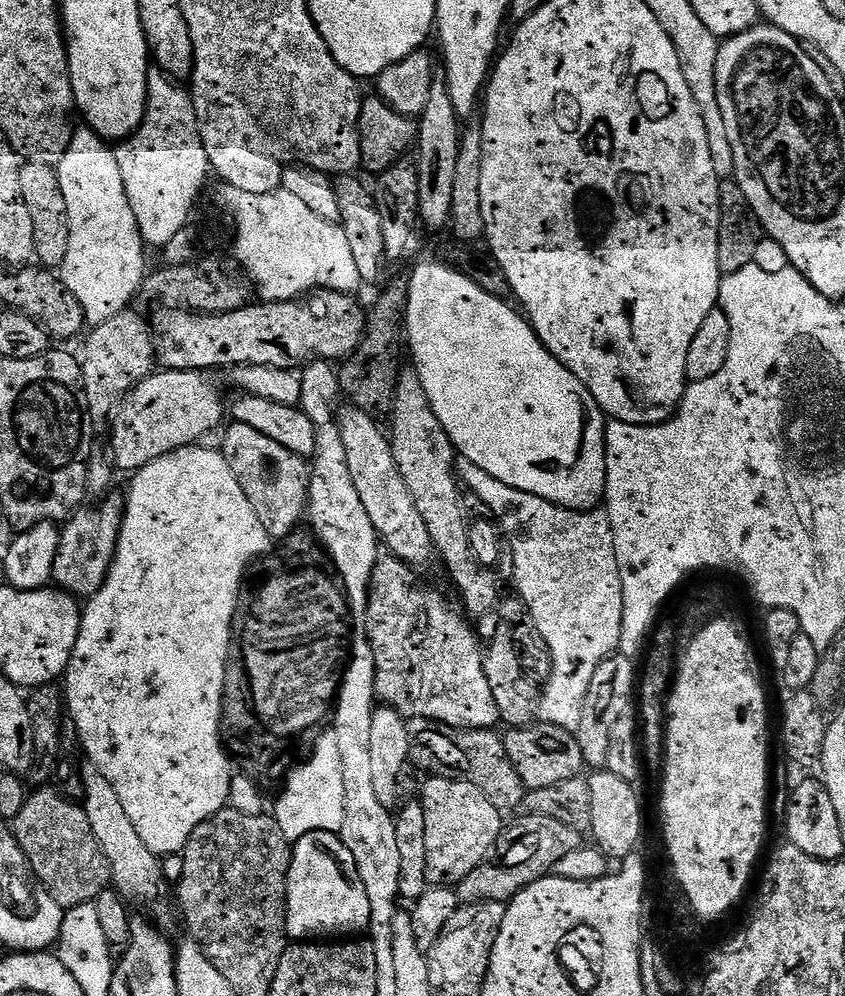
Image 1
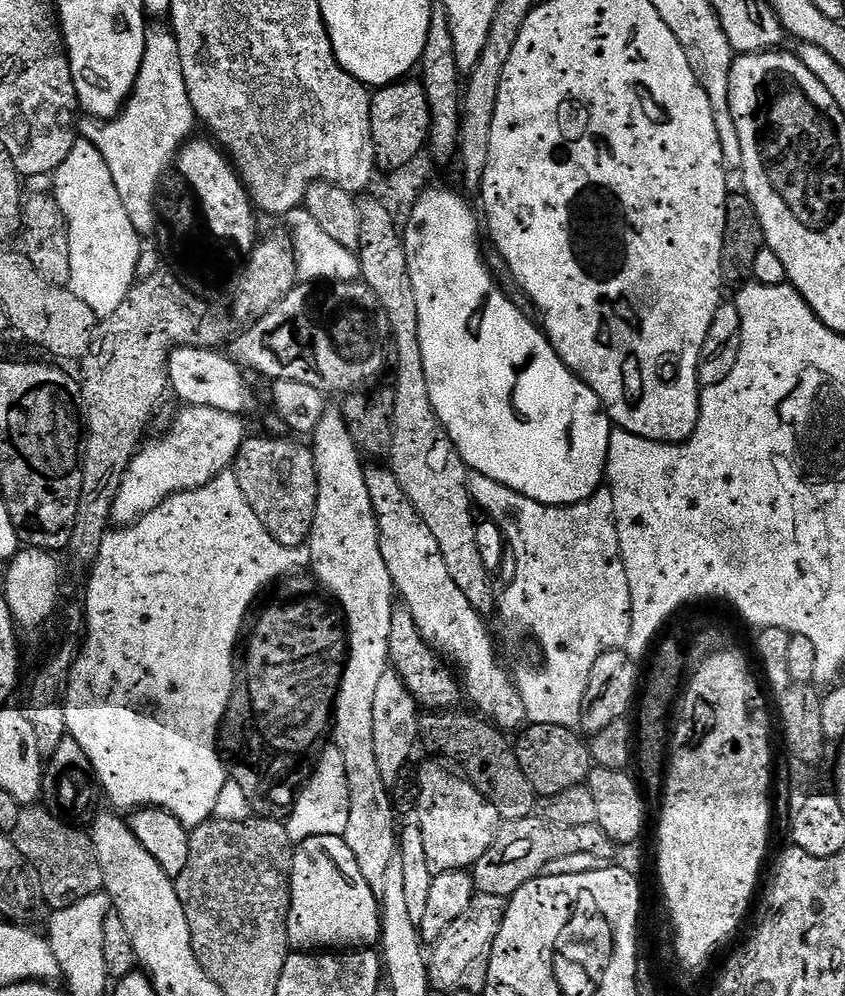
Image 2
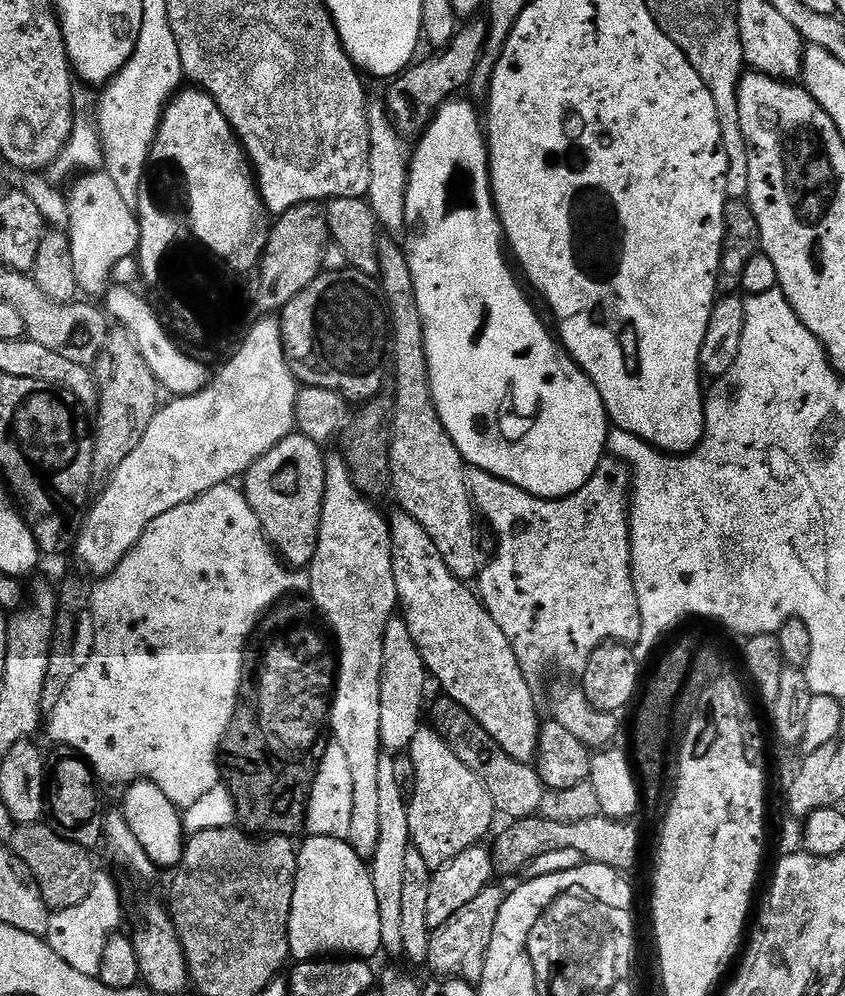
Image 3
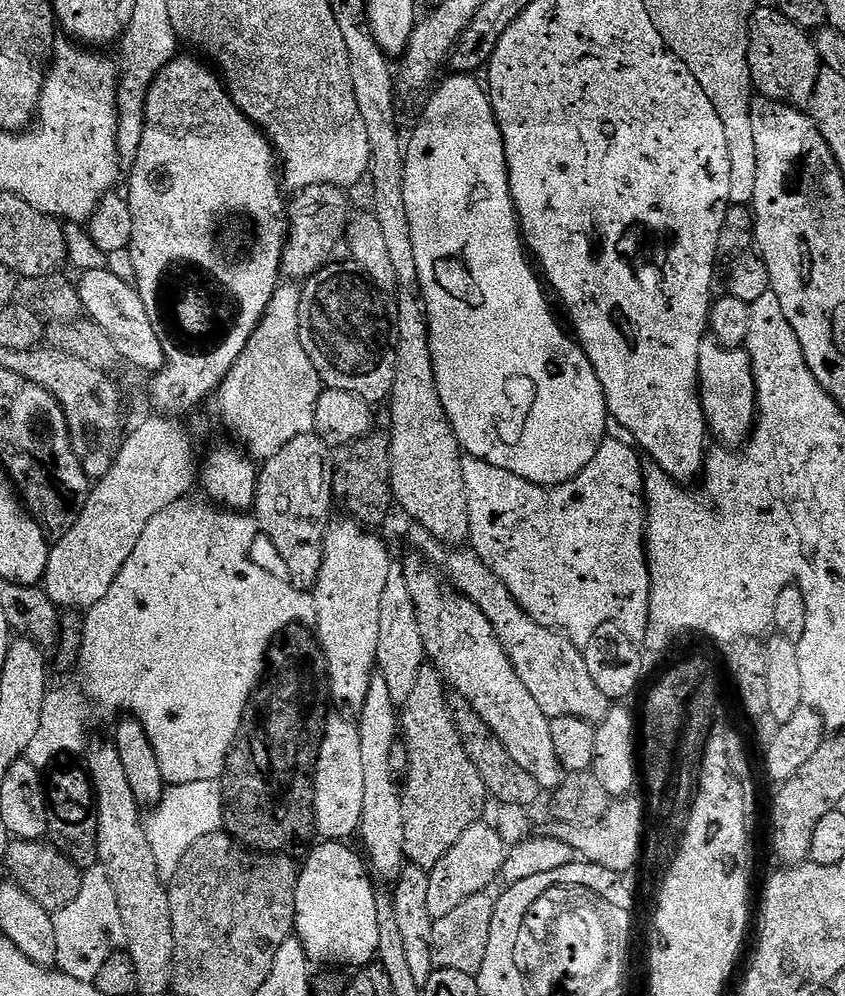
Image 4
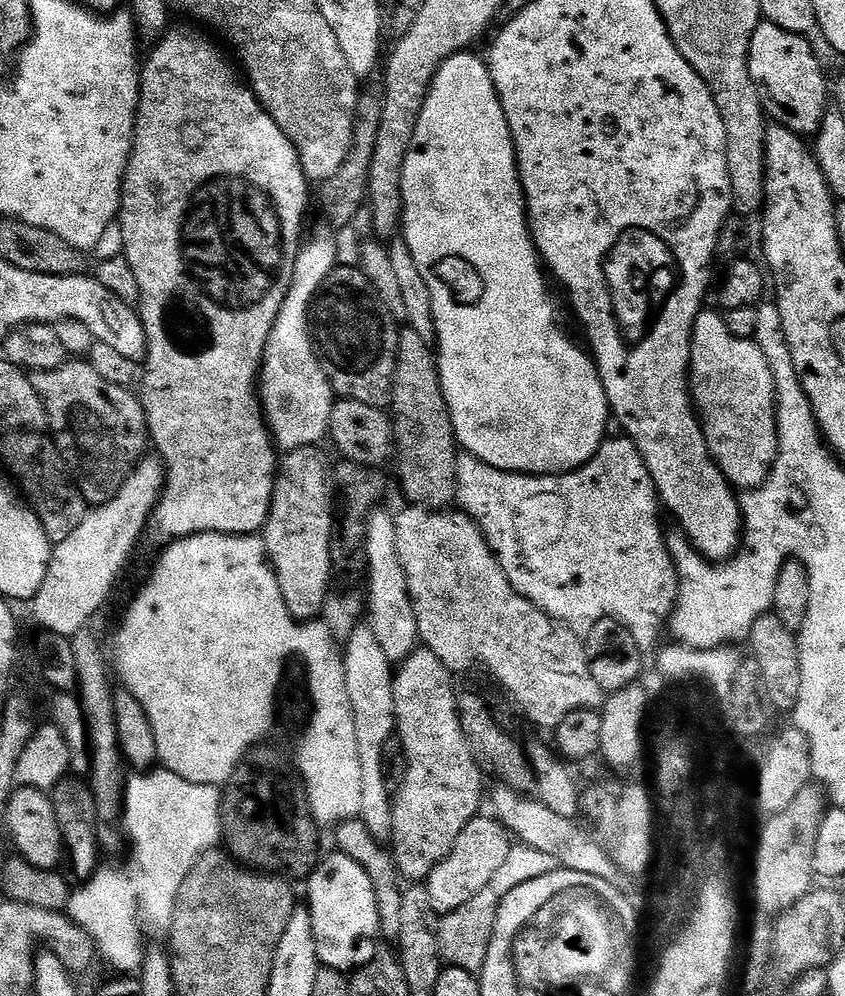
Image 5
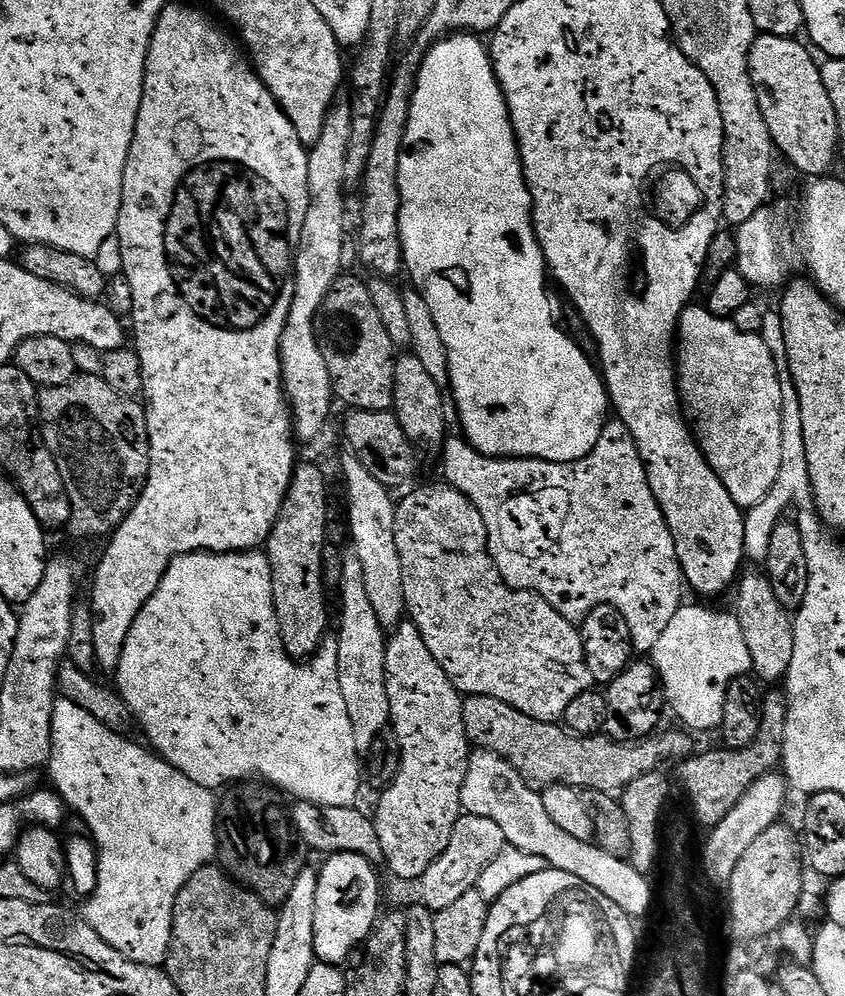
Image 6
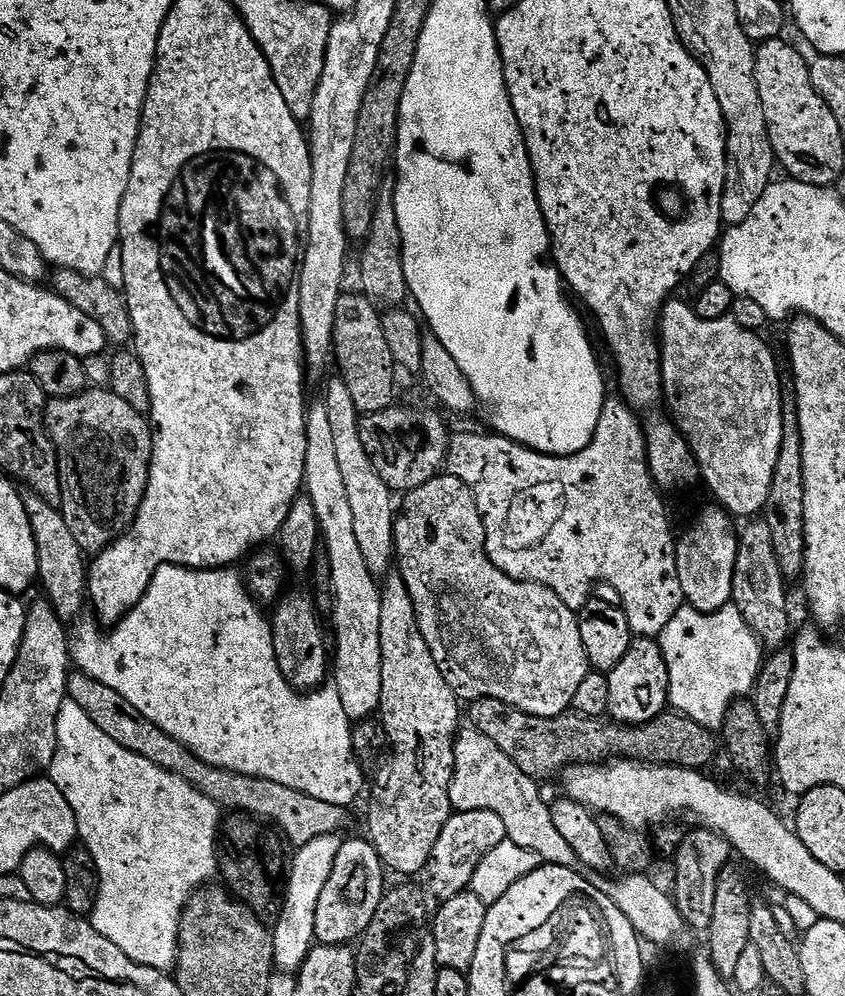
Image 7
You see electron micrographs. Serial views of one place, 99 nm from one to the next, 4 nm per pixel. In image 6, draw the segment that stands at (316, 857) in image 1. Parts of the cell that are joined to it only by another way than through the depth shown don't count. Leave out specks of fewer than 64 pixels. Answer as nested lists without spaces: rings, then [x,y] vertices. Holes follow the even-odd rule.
[[[333,852],[321,868],[318,868],[316,881],[318,894],[314,898],[314,950],[316,958],[322,964],[343,965],[343,960],[352,951],[359,949],[367,941],[372,929],[376,927],[380,908],[380,880],[376,877],[377,865],[370,863],[353,852]]]

